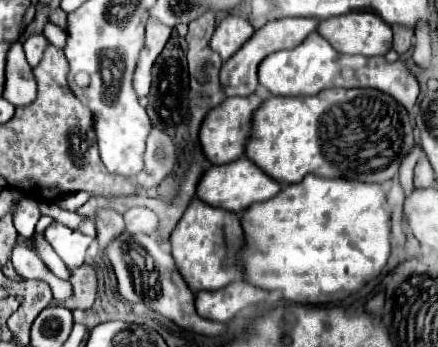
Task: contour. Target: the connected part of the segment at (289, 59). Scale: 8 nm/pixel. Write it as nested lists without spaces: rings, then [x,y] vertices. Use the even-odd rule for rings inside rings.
[[[310,34],[306,42],[292,50],[280,50],[262,60],[258,68],[260,84],[274,96],[298,96],[298,94],[318,94],[326,88],[376,88],[392,98],[398,98],[402,106],[410,112],[416,104],[420,86],[416,76],[406,68],[404,60],[388,62],[384,56],[344,56],[334,52],[334,48],[318,34]]]

